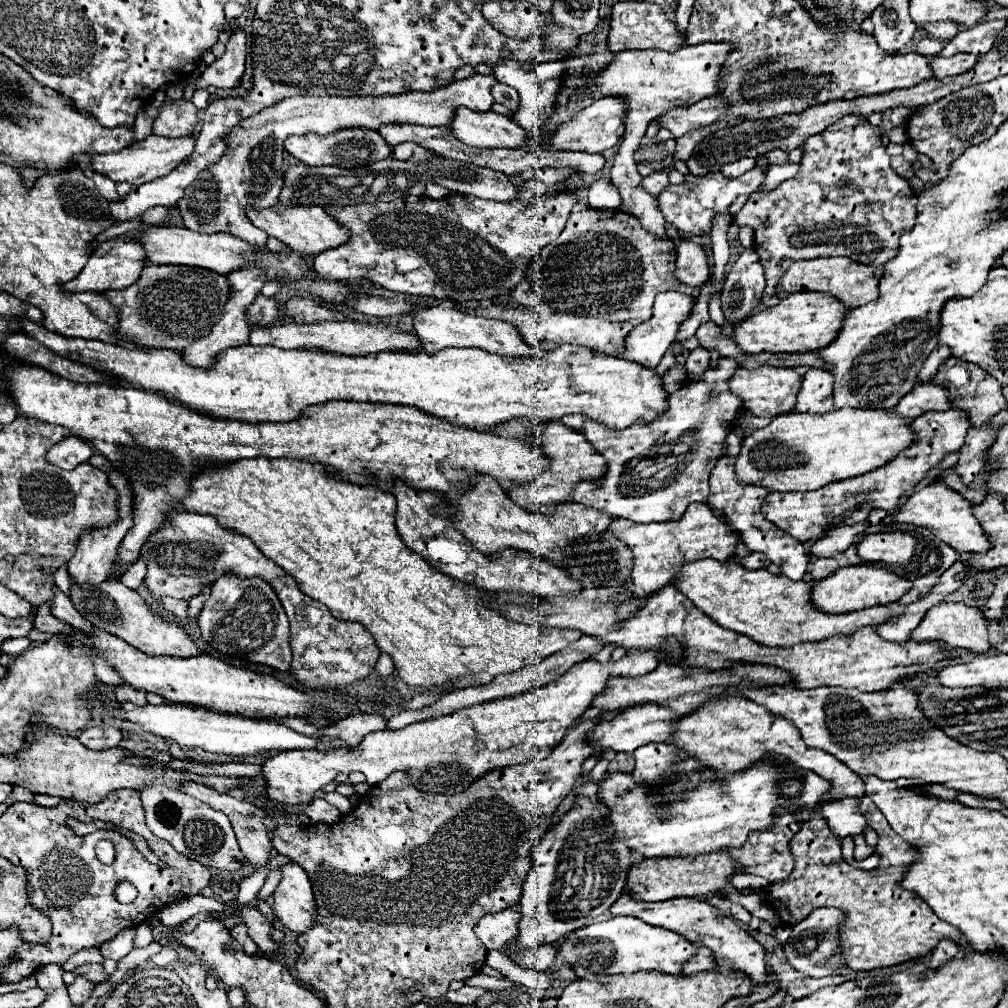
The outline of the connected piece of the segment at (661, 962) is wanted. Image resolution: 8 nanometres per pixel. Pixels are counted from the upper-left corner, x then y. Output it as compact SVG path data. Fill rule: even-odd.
M616 916L570 934L570 940L560 942L558 954L572 966L578 978L602 982L606 976L614 974L634 974L634 972L662 972L680 974L688 958L696 954L698 946L688 942L684 936L664 930L658 926L648 926L634 916Z

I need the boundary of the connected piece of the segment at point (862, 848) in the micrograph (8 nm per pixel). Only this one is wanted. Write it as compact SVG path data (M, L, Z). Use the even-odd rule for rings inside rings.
M854 840L854 860L866 860L876 850L866 844L866 840Z

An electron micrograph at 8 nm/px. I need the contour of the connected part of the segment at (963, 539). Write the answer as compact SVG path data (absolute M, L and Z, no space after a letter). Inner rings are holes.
M940 482L930 484L924 490L920 490L918 494L910 496L908 502L898 510L896 522L928 528L936 538L940 538L942 542L946 542L948 546L958 550L960 554L968 554L968 552L984 554L992 548L992 542L990 542L988 534L982 530L980 522L972 514L972 504L962 494L950 490L948 486L944 486Z

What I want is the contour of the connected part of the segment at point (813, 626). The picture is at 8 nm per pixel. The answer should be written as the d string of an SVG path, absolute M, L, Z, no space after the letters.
M698 560L684 564L680 568L680 582L674 586L718 626L772 648L790 648L800 642L820 642L822 638L832 638L836 634L848 636L864 626L880 626L894 616L888 606L874 606L848 614L828 614L816 610L810 598L812 584L804 580L794 582L784 574L772 574L768 570L746 570L738 562L722 564L718 560Z

